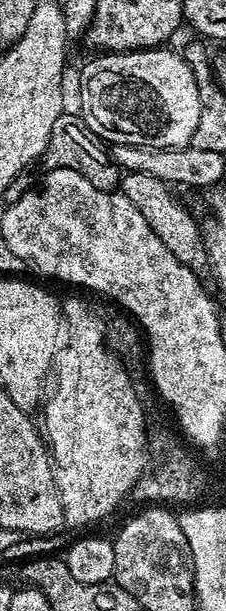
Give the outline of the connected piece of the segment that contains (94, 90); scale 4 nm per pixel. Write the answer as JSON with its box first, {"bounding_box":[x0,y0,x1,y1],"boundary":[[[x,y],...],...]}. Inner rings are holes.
{"bounding_box":[78,46,202,151],"boundary":[[[163,46],[145,49],[142,51],[125,51],[123,53],[100,53],[84,67],[84,72],[80,75],[80,108],[78,114],[83,119],[96,138],[108,145],[119,145],[121,147],[156,147],[159,151],[172,151],[176,147],[187,147],[194,137],[194,129],[198,129],[198,117],[202,109],[200,100],[200,90],[196,74],[192,72],[192,64],[188,62],[183,54],[175,55],[172,51],[164,51]]]}

